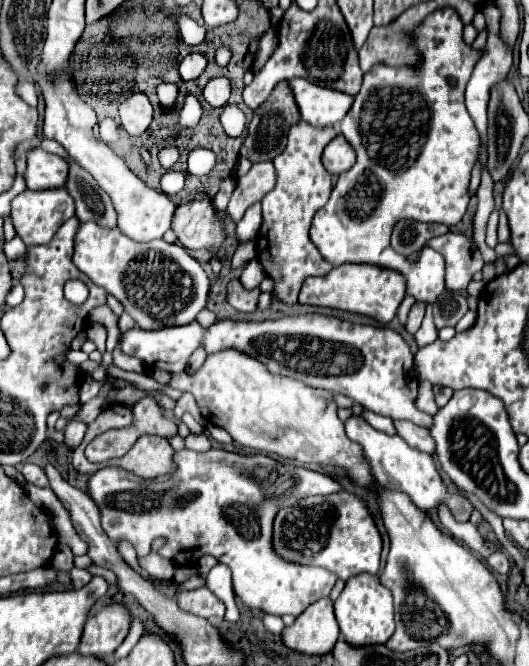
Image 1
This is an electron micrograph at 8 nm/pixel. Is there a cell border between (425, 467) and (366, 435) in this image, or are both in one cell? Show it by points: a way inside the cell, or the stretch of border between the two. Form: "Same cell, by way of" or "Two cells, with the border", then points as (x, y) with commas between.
Same cell, by way of (425, 463)

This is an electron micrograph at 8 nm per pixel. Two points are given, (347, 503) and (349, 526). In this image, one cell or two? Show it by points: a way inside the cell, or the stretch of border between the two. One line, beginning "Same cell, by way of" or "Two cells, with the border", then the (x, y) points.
Same cell, by way of (354, 521)

